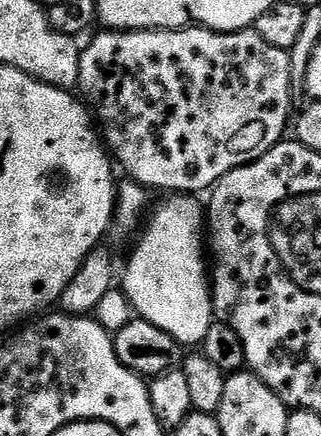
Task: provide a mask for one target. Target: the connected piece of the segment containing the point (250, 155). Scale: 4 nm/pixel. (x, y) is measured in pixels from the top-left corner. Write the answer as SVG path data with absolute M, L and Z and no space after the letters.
M191 25L177 31L112 31L102 29L99 32L99 35L87 47L85 44L82 51L82 60L79 65L80 91L100 124L100 131L104 136L104 143L109 154L117 160L120 167L120 162L122 162L123 169L130 174L127 176L133 182L139 183L147 189L155 187L158 191L170 191L166 193L199 193L198 191L206 193L225 175L235 171L237 167L242 167L245 163L254 163L264 153L271 151L277 143L283 142L285 135L282 134L285 131L287 134L288 124L292 119L292 111L290 115L290 90L294 87L296 68L290 63L289 51L280 49L276 45L268 45L268 41L264 41L264 37L260 37L258 31L253 29L227 32L209 31L206 27Z

